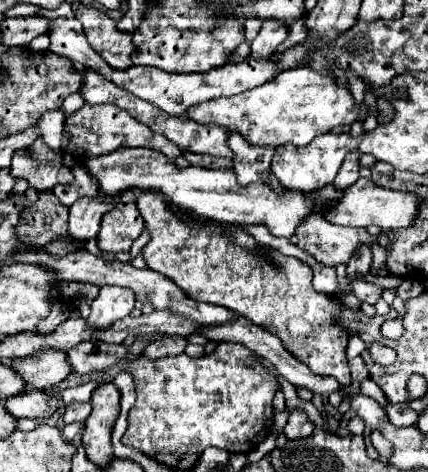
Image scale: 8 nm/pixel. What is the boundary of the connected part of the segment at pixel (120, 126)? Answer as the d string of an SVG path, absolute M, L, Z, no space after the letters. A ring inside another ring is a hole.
M83 104L79 110L95 110L95 114L101 118L105 118L105 122L99 122L99 124L105 124L105 132L103 132L103 144L105 144L105 148L101 148L99 150L99 154L109 154L109 152L113 152L113 150L117 150L117 148L153 148L153 150L157 150L157 152L161 152L161 154L165 154L165 156L169 156L171 160L175 160L181 152L179 152L179 148L171 142L171 140L167 140L165 136L161 136L161 134L155 134L155 132L151 132L145 124L141 124L141 122L137 122L137 120L133 120L125 110L121 110L121 108L117 108L117 106L89 106L89 104Z

